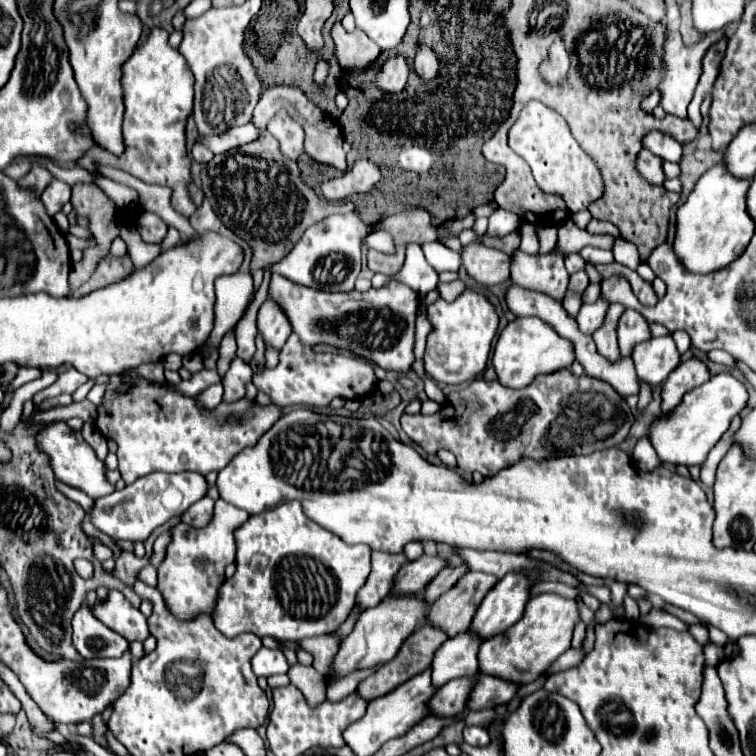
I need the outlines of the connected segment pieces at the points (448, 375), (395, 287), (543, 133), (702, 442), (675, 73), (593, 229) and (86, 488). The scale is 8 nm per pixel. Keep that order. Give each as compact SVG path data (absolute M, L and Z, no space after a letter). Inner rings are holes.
M464 290L456 302L444 302L438 298L428 306L428 322L432 324L432 332L426 338L426 352L424 352L424 366L426 372L444 384L462 384L474 380L488 362L492 338L496 336L498 328L498 314L494 306L478 292Z
M280 274L272 276L270 296L284 308L292 322L292 330L300 336L304 346L330 344L348 348L384 370L408 372L414 362L414 336L416 336L416 310L418 296L412 288L390 282L380 290L368 292L322 292L286 280Z
M530 102L522 110L520 118L510 128L510 148L528 162L538 186L544 192L560 194L572 214L586 210L592 202L604 196L604 180L596 162L578 146L566 120L542 102Z
M720 372L712 376L706 384L694 388L684 396L682 406L678 406L672 414L660 416L650 430L650 442L656 448L662 462L672 464L702 464L710 452L710 448L722 438L722 434L728 430L734 416L738 416L748 402L748 390L746 386L736 380L730 372Z
M728 28L726 30L718 30L714 34L704 34L700 42L692 44L692 46L684 46L682 38L680 38L680 32L668 32L668 40L666 40L666 46L664 46L664 64L666 64L666 74L664 74L664 80L660 82L660 92L662 92L662 108L672 114L672 116L678 116L678 118L686 118L686 108L694 96L694 88L698 84L698 78L702 74L702 58L706 54L706 50L722 40L726 36Z
M592 220L590 224L588 224L588 228L586 228L590 234L610 234L610 236L614 236L616 240L620 238L620 232L618 232L618 228L614 226L614 224L610 224L610 222L600 222L600 220Z
M66 422L46 424L36 434L36 446L38 446L38 450L42 450L42 454L48 456L48 462L50 462L50 466L60 482L74 486L74 488L80 488L82 492L86 492L94 500L114 492L114 486L104 476L104 462L100 462L96 458L94 450L86 444L86 440L78 432L70 430L70 426Z

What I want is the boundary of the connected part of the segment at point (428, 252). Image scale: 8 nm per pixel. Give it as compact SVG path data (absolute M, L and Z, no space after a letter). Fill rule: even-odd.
M438 240L430 244L422 244L424 256L438 274L446 271L456 272L460 268L460 254L454 250L448 250Z

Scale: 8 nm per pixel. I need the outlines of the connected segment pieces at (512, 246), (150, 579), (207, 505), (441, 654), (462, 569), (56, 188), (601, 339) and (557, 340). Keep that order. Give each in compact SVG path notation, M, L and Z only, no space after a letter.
M516 229L516 231L508 234L508 236L504 236L504 238L488 238L488 236L484 236L484 244L486 244L486 246L498 248L498 250L507 254L512 253L520 246L520 240L520 229Z
M147 565L138 573L138 580L155 587L157 585L157 570L152 565Z
M202 498L190 506L186 514L182 515L182 521L187 522L188 520L192 527L203 528L212 520L212 510L214 510L214 500Z
M462 632L450 638L436 652L432 662L432 684L436 688L462 676L472 676L478 672L478 646L484 640L474 632Z
M458 566L458 568L444 568L424 590L424 600L432 604L438 596L442 596L446 590L450 590L464 574L468 572L468 566Z
M52 180L46 190L42 192L40 200L44 202L46 210L50 216L54 216L56 212L62 210L62 206L70 200L70 186L66 182L60 182L60 180Z
M611 304L603 325L593 334L593 340L596 344L598 354L602 354L606 360L616 362L620 356L618 342L616 342L616 326L620 316L624 314L626 306L622 304Z
M516 318L500 332L494 348L492 366L498 380L508 388L526 388L538 374L550 374L554 370L570 368L574 362L574 352L568 340L560 338L548 324L538 318Z

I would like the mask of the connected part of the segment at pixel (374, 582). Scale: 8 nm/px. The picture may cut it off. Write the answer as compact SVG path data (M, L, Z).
M372 552L372 572L366 584L356 594L356 604L360 612L380 604L392 590L398 570L406 564L404 554L386 554L386 552Z

